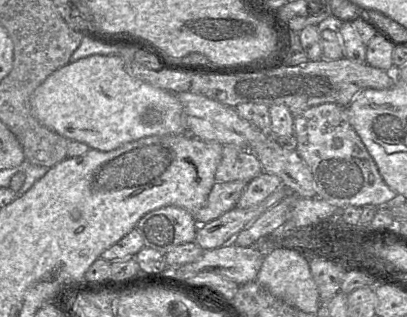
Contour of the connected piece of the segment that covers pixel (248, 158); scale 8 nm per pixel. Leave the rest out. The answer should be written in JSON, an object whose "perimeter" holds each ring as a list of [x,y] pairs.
{"perimeter":[[[234,144],[223,145],[222,158],[216,169],[216,182],[251,181],[263,172],[257,156]]]}

